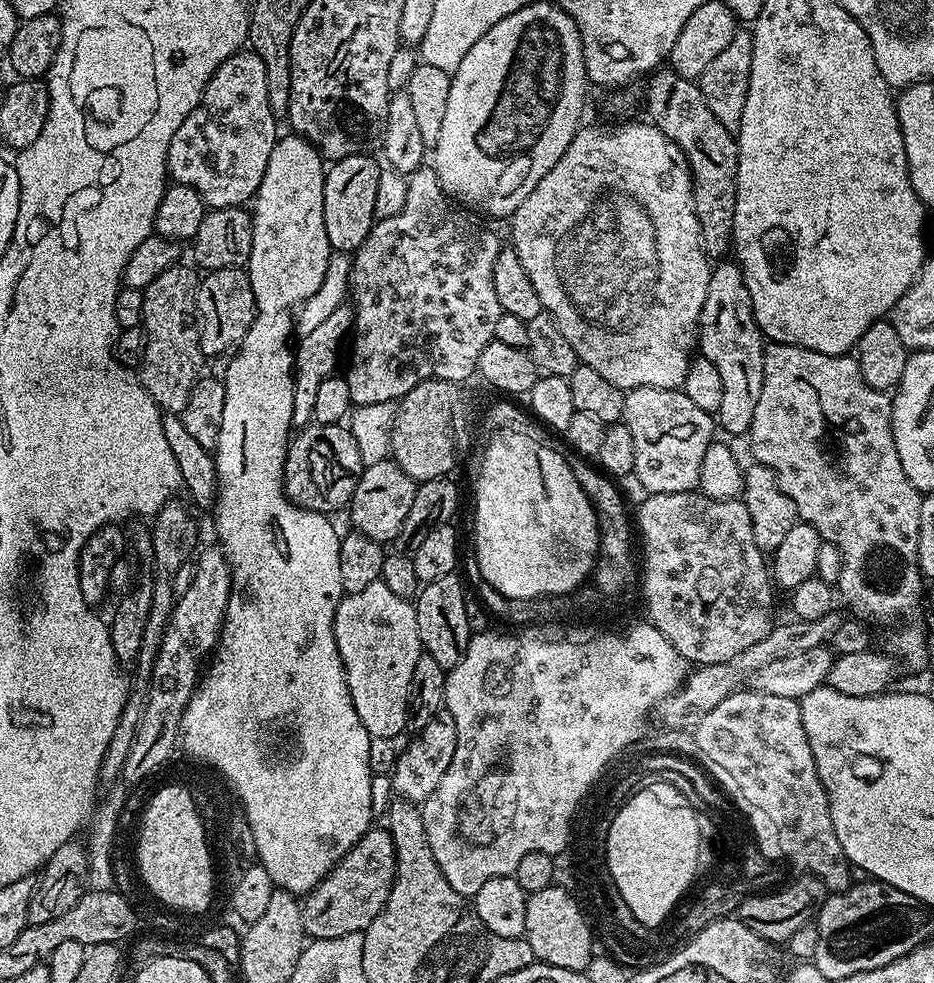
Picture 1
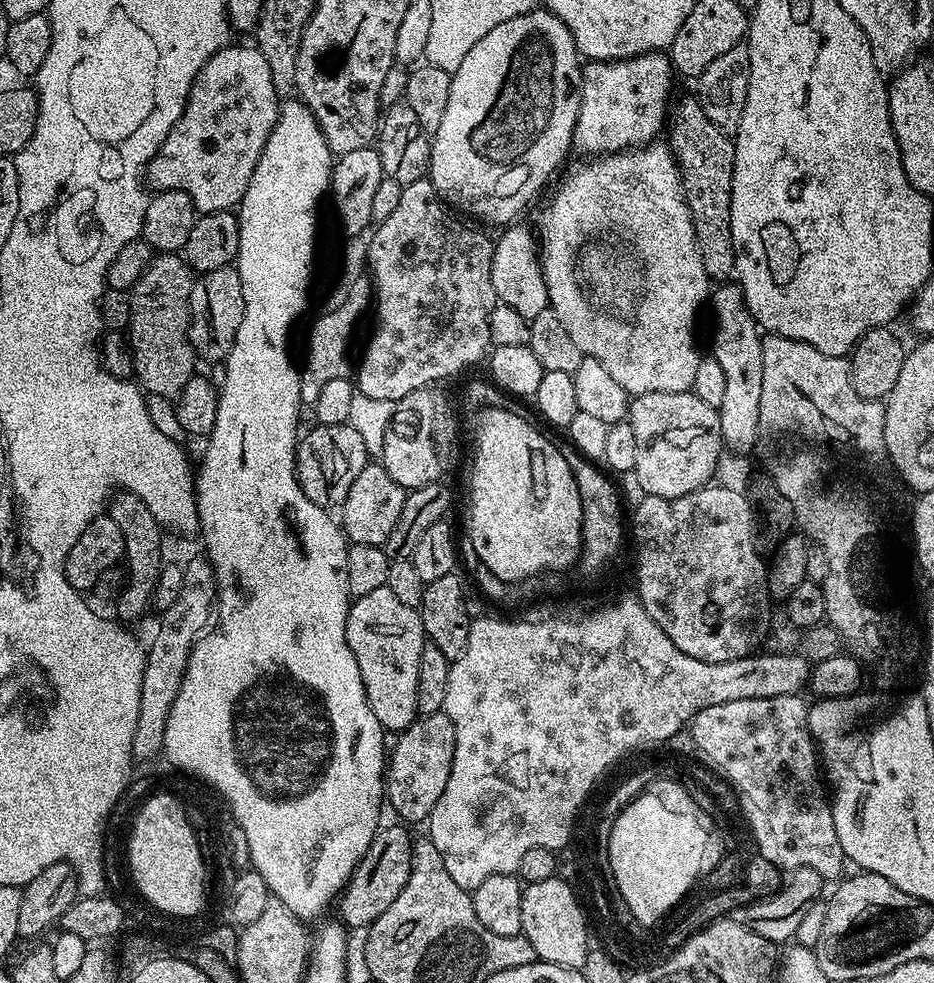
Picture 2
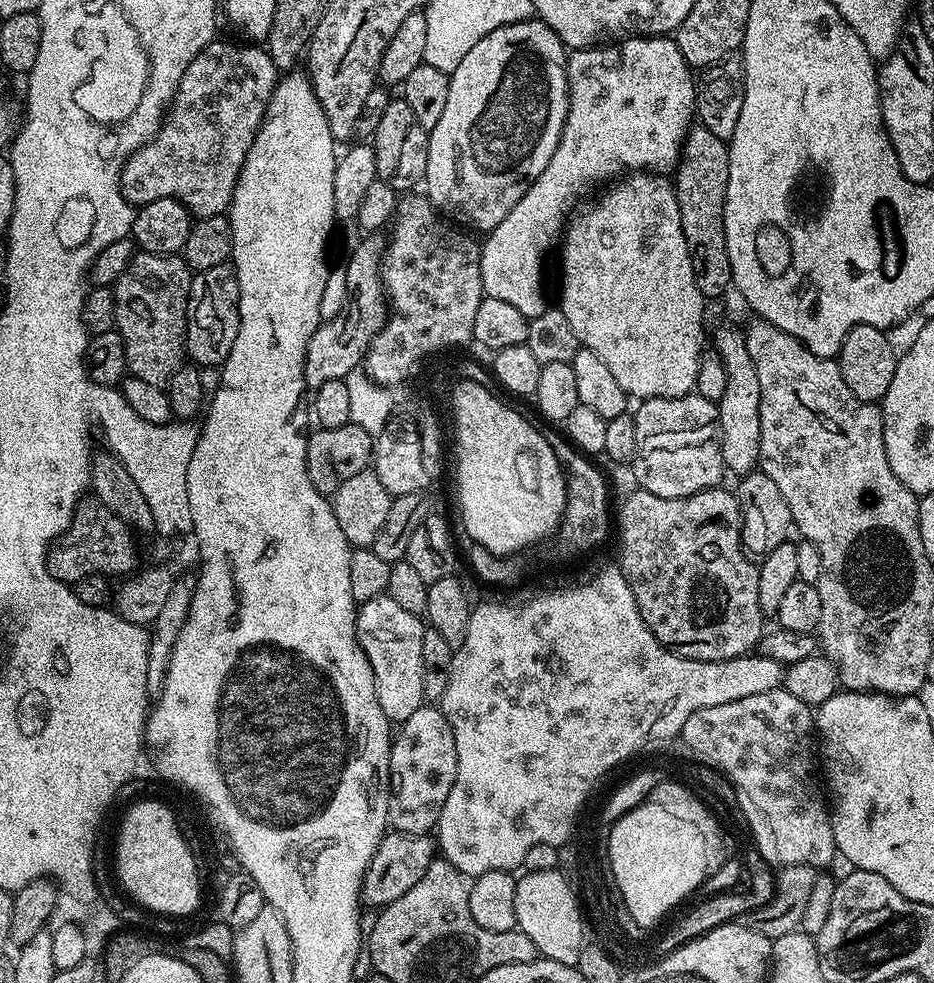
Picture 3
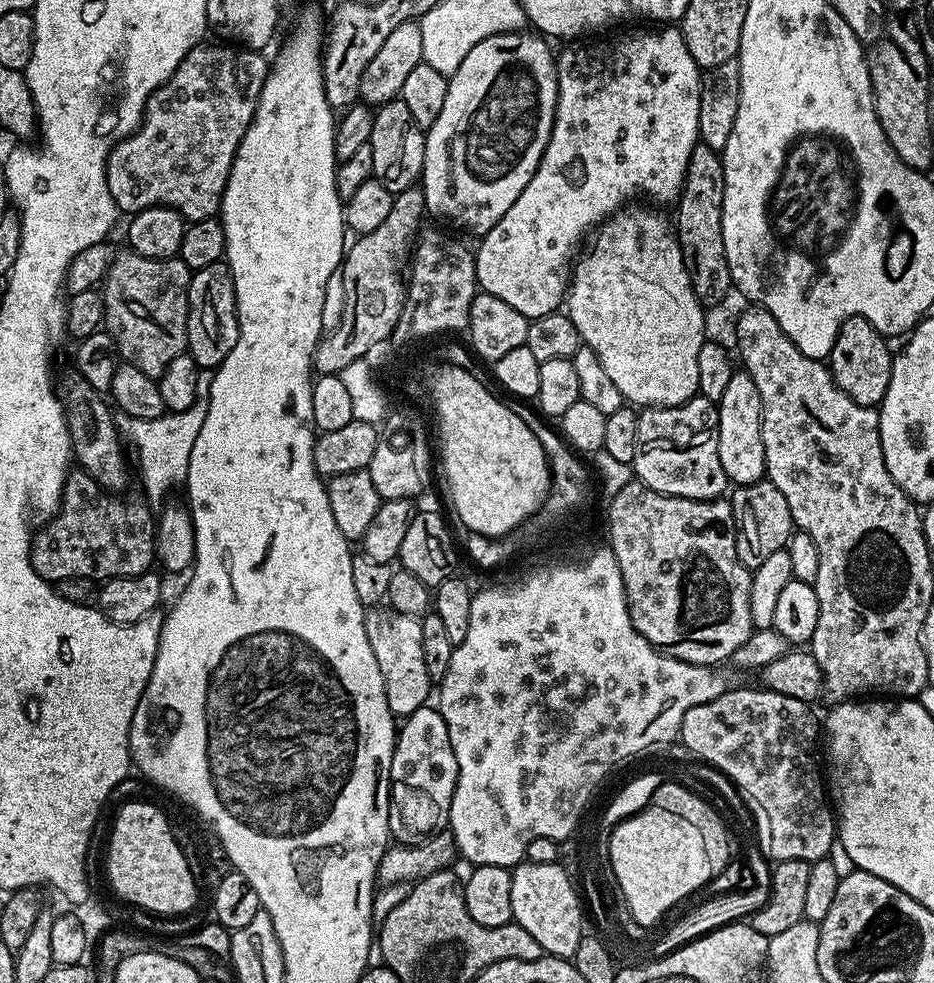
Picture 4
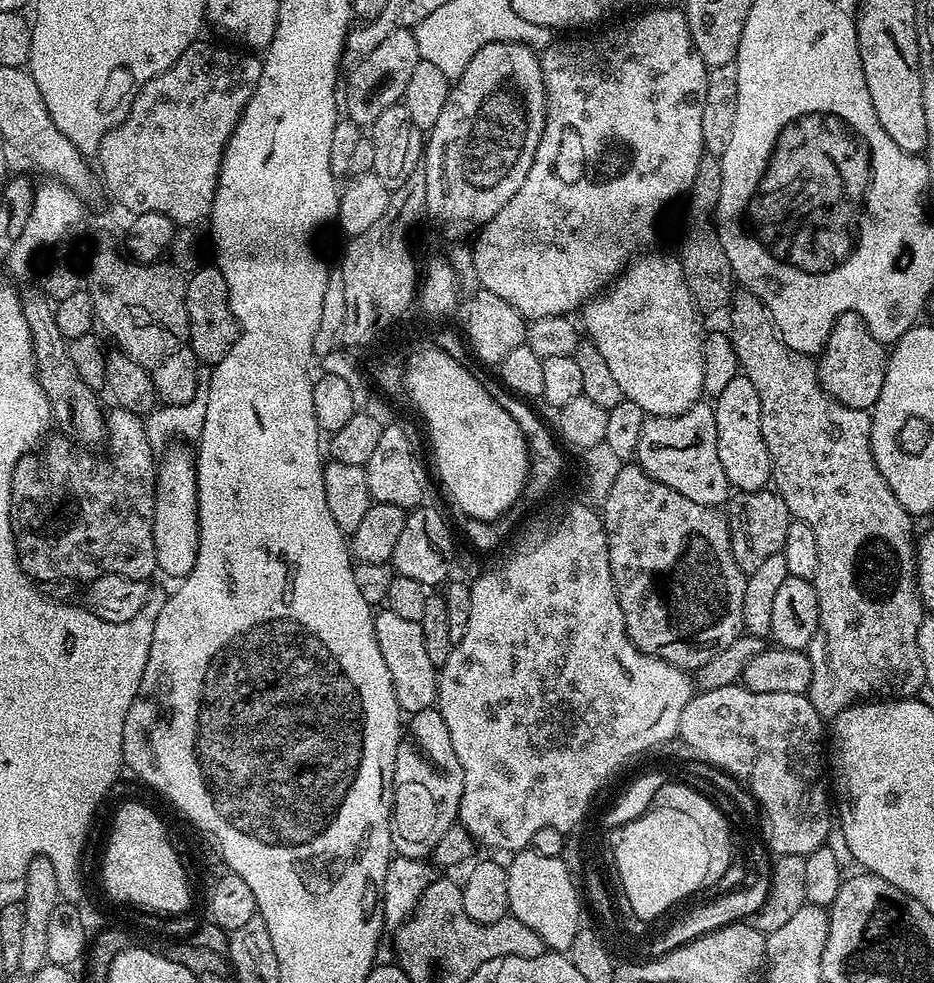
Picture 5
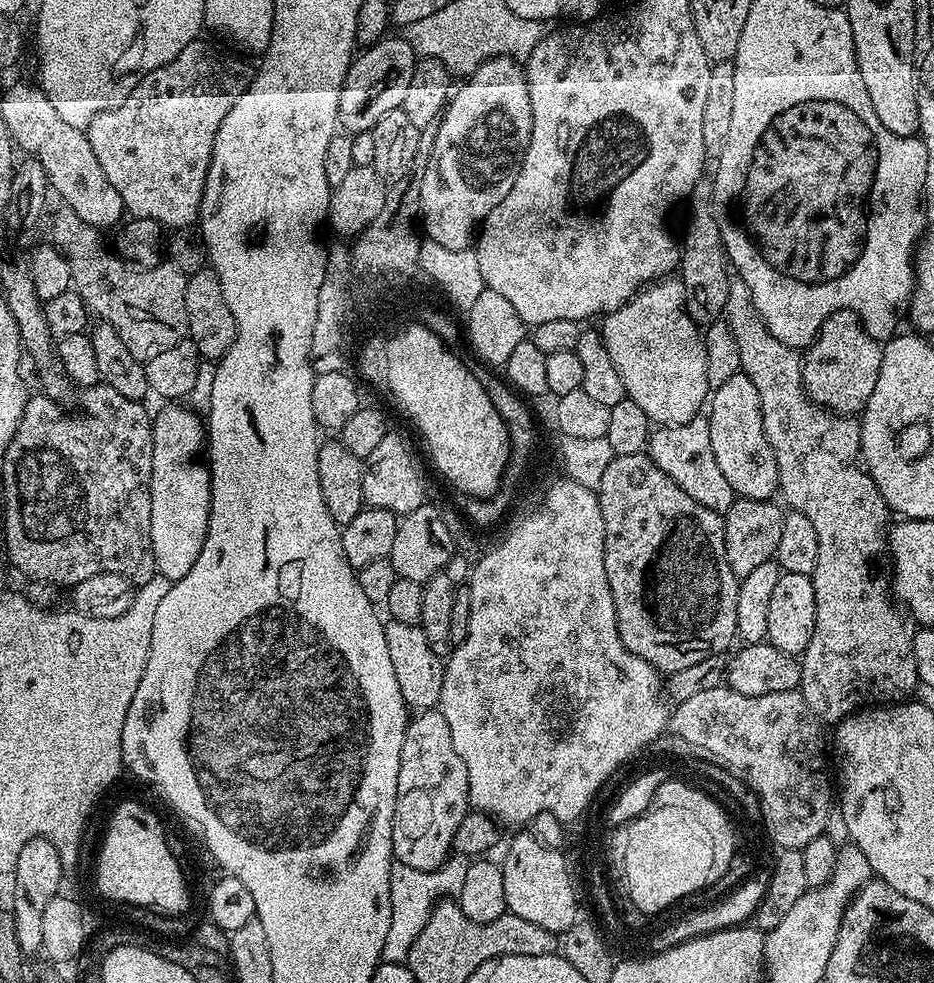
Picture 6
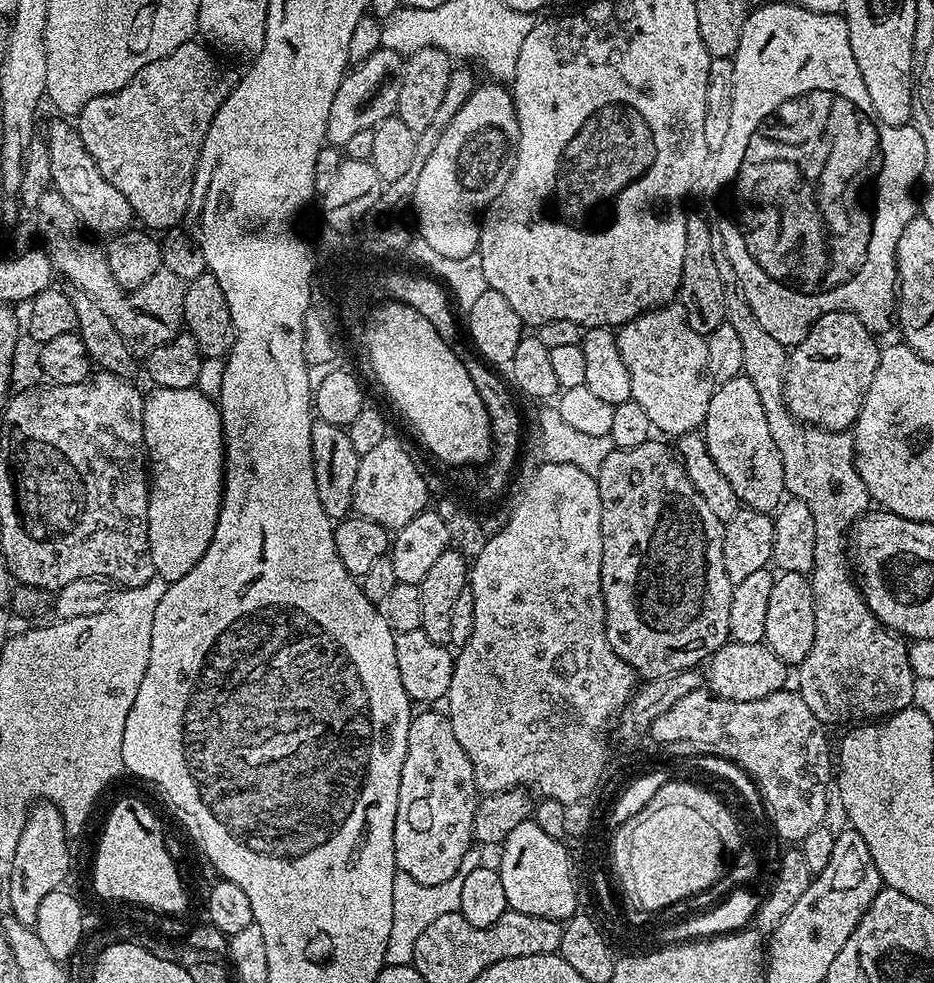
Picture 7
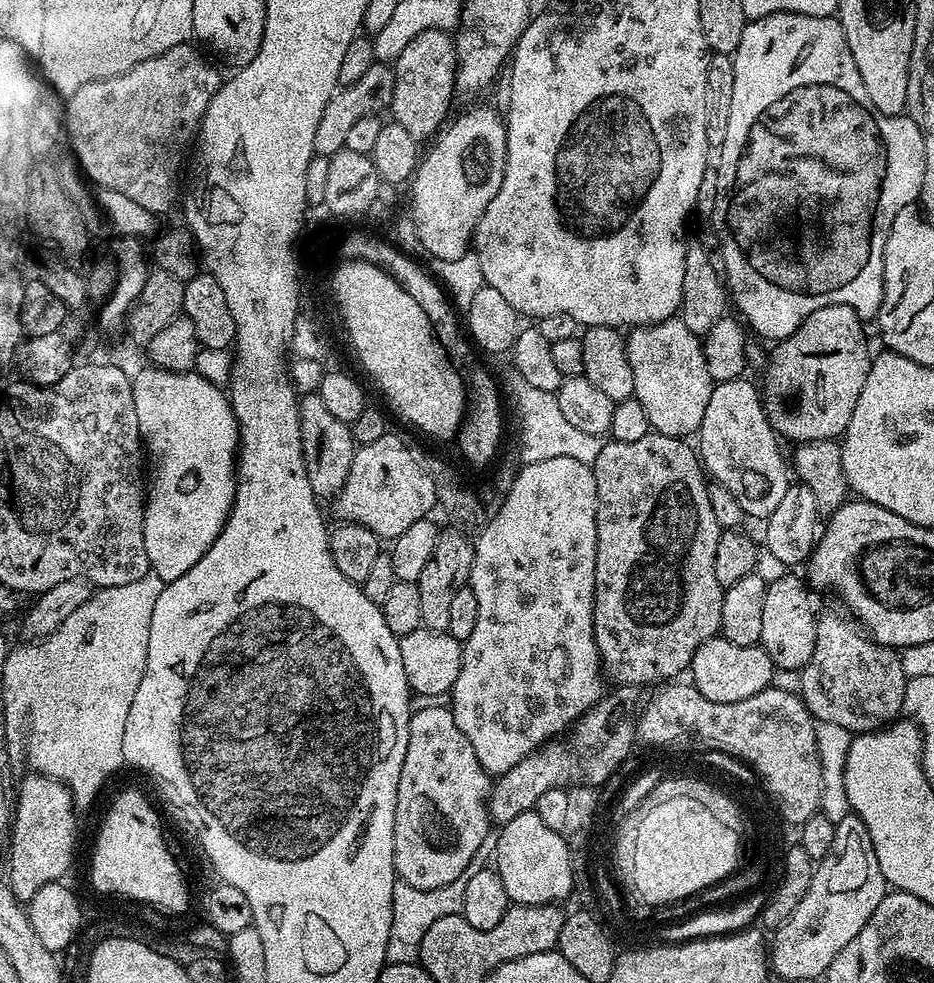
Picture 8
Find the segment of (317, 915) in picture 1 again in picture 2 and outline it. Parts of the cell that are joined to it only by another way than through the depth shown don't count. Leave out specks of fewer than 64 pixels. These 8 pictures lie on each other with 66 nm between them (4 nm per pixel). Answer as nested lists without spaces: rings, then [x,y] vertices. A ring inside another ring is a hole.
[[[385,825],[371,840],[366,854],[359,860],[358,866],[352,871],[351,878],[345,884],[338,898],[339,919],[347,926],[356,926],[360,930],[367,928],[381,913],[398,898],[412,869],[412,836],[403,825]]]

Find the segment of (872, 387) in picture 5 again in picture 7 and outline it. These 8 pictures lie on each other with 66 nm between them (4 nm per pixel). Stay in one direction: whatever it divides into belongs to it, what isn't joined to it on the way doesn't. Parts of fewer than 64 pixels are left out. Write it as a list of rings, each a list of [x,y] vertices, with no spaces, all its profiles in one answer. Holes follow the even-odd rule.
[[[831,312],[818,317],[808,327],[802,342],[791,345],[788,352],[788,364],[784,368],[784,401],[792,417],[831,432],[849,431],[858,418],[866,390],[870,390],[874,370],[878,370],[881,345],[876,344],[876,340],[877,337],[868,332],[866,326],[862,326],[862,322],[858,322],[858,318],[849,312]]]

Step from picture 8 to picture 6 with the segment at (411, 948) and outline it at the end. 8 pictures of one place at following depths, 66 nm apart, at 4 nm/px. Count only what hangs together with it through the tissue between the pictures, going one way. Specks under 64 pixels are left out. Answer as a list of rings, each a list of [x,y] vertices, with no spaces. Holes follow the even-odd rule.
[[[453,853],[442,867],[435,871],[422,871],[406,866],[405,863],[395,861],[390,870],[390,902],[391,924],[387,930],[383,943],[381,961],[385,964],[404,964],[409,956],[410,946],[414,939],[422,932],[422,928],[429,921],[433,906],[441,898],[452,898],[459,895],[466,878],[466,871],[473,859],[464,854]]]

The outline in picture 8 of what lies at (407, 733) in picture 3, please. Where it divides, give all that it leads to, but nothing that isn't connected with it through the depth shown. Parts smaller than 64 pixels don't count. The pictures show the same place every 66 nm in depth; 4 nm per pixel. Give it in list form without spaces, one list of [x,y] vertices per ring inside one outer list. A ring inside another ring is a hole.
[[[451,707],[420,708],[411,713],[408,722],[406,758],[402,762],[402,778],[398,778],[398,802],[394,822],[394,866],[401,881],[432,891],[446,886],[464,874],[470,860],[490,831],[488,799],[493,790],[493,777],[478,762],[470,738],[458,730]]]

